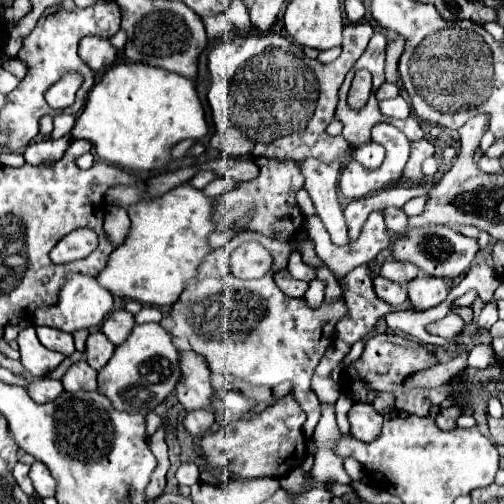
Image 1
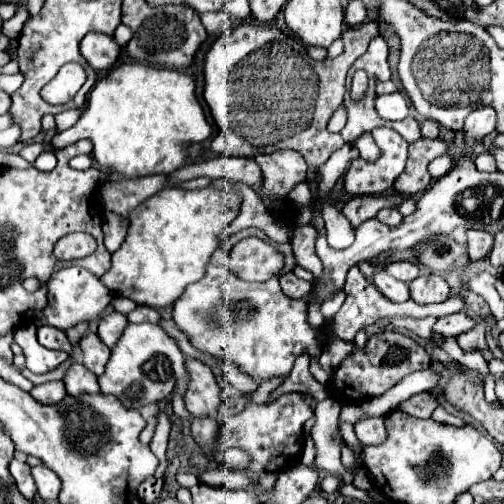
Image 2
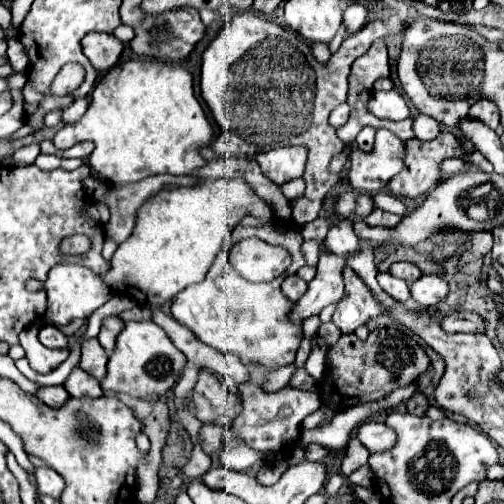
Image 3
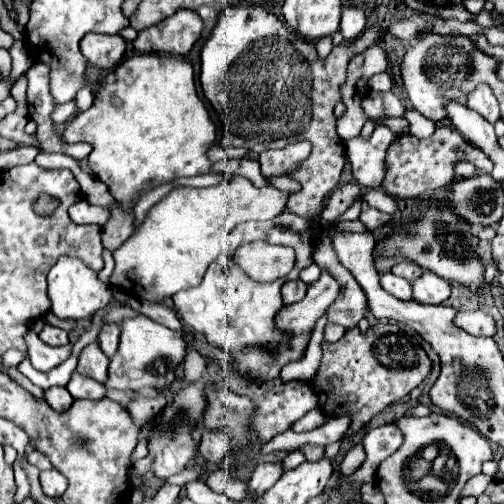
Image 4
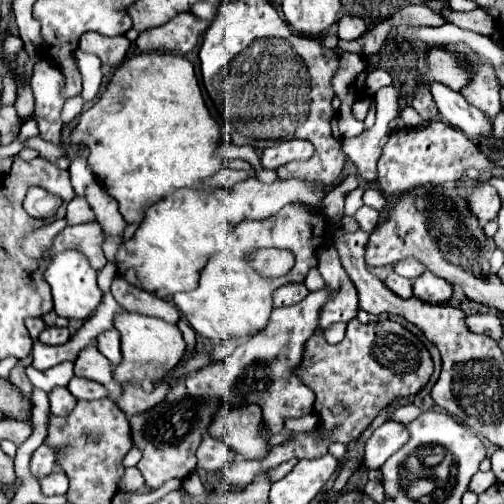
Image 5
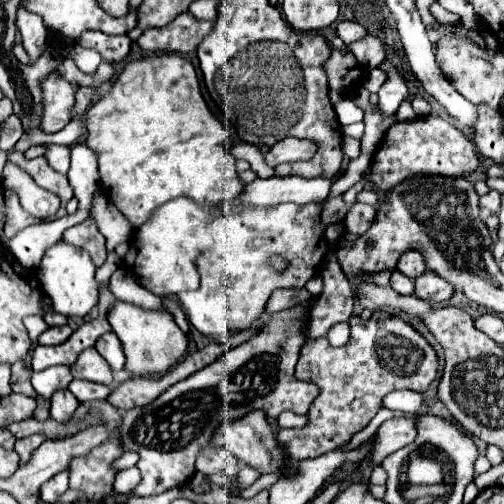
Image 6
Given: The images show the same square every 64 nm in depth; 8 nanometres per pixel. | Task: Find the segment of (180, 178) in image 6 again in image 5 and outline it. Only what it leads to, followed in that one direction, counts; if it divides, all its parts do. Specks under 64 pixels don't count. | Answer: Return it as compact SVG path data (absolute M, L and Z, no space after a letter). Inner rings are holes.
M138 54L122 62L98 102L80 114L78 124L70 132L70 140L82 142L90 148L90 168L106 186L108 194L118 200L120 214L128 224L140 222L150 204L158 202L176 188L188 186L214 190L204 186L202 180L224 168L222 160L216 156L220 130L202 100L194 66L176 54Z

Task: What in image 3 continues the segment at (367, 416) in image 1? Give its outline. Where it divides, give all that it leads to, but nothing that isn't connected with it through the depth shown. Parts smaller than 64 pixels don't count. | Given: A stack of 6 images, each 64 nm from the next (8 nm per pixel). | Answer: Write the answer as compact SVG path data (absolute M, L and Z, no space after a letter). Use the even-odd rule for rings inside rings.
M376 420L360 424L358 438L370 452L382 452L384 448L392 448L392 444L396 444L394 432L386 424Z

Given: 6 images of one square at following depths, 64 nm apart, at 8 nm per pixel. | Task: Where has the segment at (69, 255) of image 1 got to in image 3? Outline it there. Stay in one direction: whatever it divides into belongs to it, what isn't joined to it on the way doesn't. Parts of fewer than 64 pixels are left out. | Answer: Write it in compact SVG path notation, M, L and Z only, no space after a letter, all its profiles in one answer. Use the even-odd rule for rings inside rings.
M76 234L76 236L68 236L68 238L62 240L60 252L62 252L62 254L76 254L76 256L80 256L80 254L88 252L90 246L92 246L92 242L90 242L88 236Z

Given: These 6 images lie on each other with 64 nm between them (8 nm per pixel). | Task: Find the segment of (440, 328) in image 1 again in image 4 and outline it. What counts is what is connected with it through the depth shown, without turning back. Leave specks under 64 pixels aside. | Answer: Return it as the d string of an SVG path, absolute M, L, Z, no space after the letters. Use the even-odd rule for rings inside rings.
M482 310L458 312L454 318L454 326L472 336L494 336L494 320Z

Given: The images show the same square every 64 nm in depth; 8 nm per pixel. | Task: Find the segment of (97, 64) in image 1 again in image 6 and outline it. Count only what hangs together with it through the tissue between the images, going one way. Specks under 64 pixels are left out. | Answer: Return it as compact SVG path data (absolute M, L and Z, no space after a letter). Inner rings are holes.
M84 32L82 38L78 38L78 44L100 52L100 56L110 64L122 62L126 58L126 54L130 52L128 36L108 36L102 32Z

